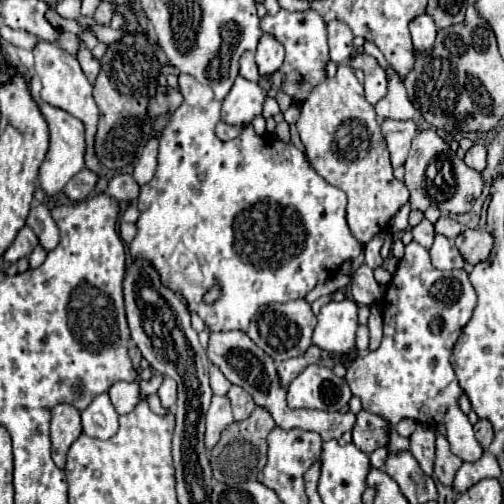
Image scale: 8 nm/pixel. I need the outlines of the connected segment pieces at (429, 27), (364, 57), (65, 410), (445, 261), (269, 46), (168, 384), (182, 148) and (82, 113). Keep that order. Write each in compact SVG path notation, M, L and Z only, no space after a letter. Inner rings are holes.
M424 12L418 18L414 18L410 22L410 34L412 34L414 48L428 52L434 46L434 38L436 38L436 26L434 26L434 20L430 18L430 14Z
M366 52L356 54L348 60L350 68L360 68L366 76L364 80L364 88L366 88L366 100L370 104L378 104L378 100L382 100L386 96L386 72L384 68L378 64L378 60Z
M70 404L54 406L50 422L50 442L52 442L52 460L58 468L64 468L66 452L80 434L82 434L82 424L78 408Z
M436 234L436 238L434 238L430 256L432 256L432 264L438 270L460 270L464 266L464 258L462 258L460 250L454 246L452 240L442 238L440 234Z
M264 32L256 50L256 64L260 74L272 74L282 66L282 62L284 62L282 44L278 42L278 38L274 38L274 34Z
M164 378L160 390L158 390L158 396L162 400L162 406L166 408L172 408L174 402L176 402L176 382L172 378Z
M180 74L178 76L180 82L180 90L184 96L182 106L170 116L170 122L166 124L166 128L162 130L160 136L160 154L158 154L158 168L154 178L144 184L140 188L140 196L138 196L138 210L140 210L140 218L136 222L138 226L138 234L130 244L130 254L134 260L138 258L146 258L146 262L150 262L150 266L154 266L162 278L164 286L170 286L170 290L178 292L186 302L190 312L198 314L210 332L226 332L226 330L242 330L246 332L246 326L250 324L250 318L256 314L256 310L264 304L270 302L290 302L290 300L298 300L304 298L318 282L324 282L330 274L334 274L336 270L340 270L340 266L350 260L356 258L362 252L362 244L352 236L348 222L346 222L346 194L334 186L330 186L328 182L324 182L308 164L308 160L304 158L304 154L300 150L294 148L292 142L282 142L278 138L272 136L258 136L254 132L252 126L248 126L238 138L230 140L230 142L222 142L214 128L220 120L220 104L214 98L214 92L210 90L210 86L202 86L200 82L196 82L194 78L190 78L188 74ZM220 282L222 286L222 296L216 304L204 304L202 302L202 294L214 284Z
M40 40L34 46L34 70L36 70L36 74L40 76L40 82L42 82L42 90L40 90L42 100L56 106L56 108L62 108L62 110L70 112L72 116L76 116L78 120L84 122L84 126L86 126L86 144L88 144L86 166L90 170L98 172L100 162L94 156L94 134L96 134L96 124L98 124L98 106L96 106L94 96L92 96L92 84L88 82L86 74L82 72L78 60L72 54L68 54L64 48L60 48L58 44Z

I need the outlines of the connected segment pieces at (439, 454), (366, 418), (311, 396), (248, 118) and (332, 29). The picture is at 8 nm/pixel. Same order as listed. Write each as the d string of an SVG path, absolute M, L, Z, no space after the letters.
M436 436L436 462L434 462L434 476L444 484L452 486L454 474L460 468L462 460L450 452L450 444L444 436Z
M368 410L358 412L356 424L352 430L352 442L366 454L372 454L380 446L388 446L388 432L386 432L386 420L378 418L376 414L370 414Z
M316 364L308 366L288 386L290 408L338 412L348 404L350 396L352 392L344 378L338 378L330 368Z
M238 76L222 100L222 120L228 124L250 124L256 114L262 114L262 104L264 90L256 82Z
M332 20L328 24L328 46L330 46L330 60L334 64L344 64L352 54L354 54L354 46L352 46L352 32L344 22Z

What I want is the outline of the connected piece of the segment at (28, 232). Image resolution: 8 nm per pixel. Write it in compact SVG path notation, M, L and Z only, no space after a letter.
M26 224L26 226L22 226L22 230L18 230L14 242L12 242L12 244L8 246L8 250L4 252L4 260L16 262L18 258L30 256L30 252L34 250L36 244L38 244L38 238L36 238L36 234L32 232L32 228Z

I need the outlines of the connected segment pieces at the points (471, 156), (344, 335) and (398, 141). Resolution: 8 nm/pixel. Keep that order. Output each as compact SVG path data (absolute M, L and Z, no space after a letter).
M474 144L474 146L466 152L464 162L466 162L466 166L470 166L472 170L482 172L482 170L486 168L486 146L484 146L484 144Z
M350 298L342 302L328 302L326 306L322 306L312 342L334 354L350 352L356 346L354 344L358 328L356 310L358 304Z
M392 118L382 120L382 134L386 138L394 168L404 164L408 150L410 150L410 142L412 142L416 130L418 128L416 128L414 120L392 120Z

